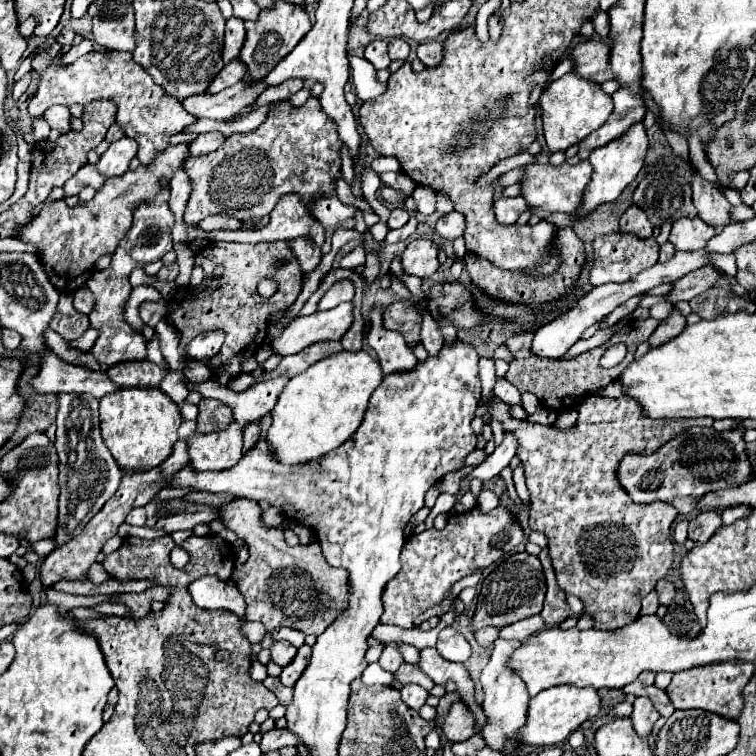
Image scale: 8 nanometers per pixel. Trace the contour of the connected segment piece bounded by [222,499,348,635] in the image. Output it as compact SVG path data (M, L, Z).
M236 499L222 509L228 513L228 517L224 517L228 529L244 539L250 549L250 559L244 565L234 567L230 577L246 599L244 619L262 621L268 631L292 627L306 635L324 633L324 629L336 619L336 613L348 605L348 573L344 573L344 569L330 567L316 541L296 547L286 545L282 529L272 529L262 523L262 509L256 501Z

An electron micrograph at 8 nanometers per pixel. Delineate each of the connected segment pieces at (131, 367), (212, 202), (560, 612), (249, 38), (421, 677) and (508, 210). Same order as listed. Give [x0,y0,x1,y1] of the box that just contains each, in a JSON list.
[[108,361,162,387],[184,101,340,227],[538,549,570,627],[238,1,310,79],[394,663,434,691],[494,197,528,225]]

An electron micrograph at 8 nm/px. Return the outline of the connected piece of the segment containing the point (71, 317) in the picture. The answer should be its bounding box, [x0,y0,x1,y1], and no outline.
[50,295,90,341]

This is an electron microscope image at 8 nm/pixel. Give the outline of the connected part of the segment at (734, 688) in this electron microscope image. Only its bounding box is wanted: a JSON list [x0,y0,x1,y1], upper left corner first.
[666,661,754,719]

